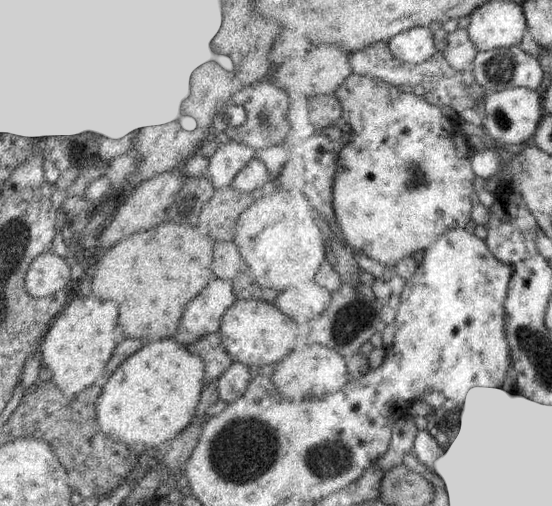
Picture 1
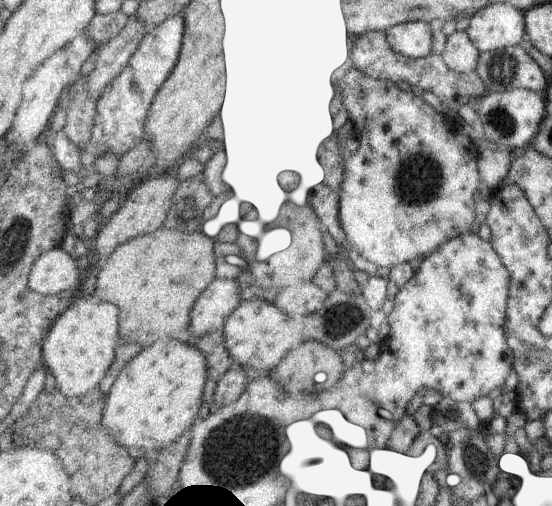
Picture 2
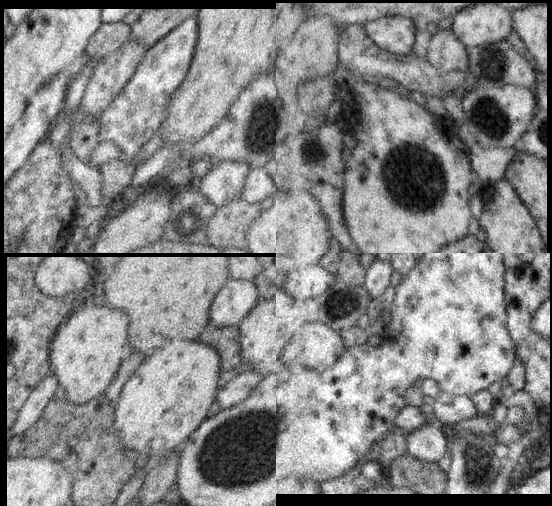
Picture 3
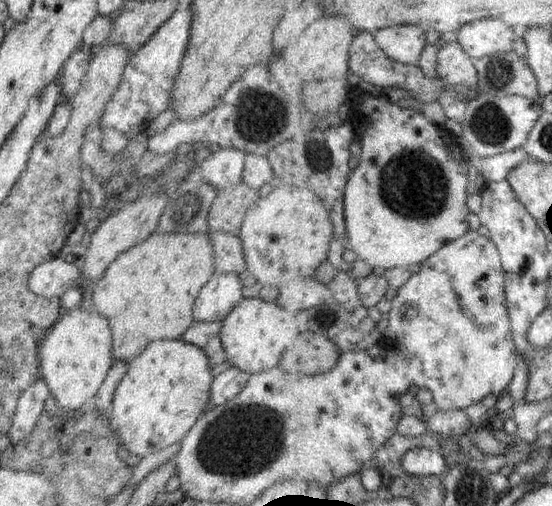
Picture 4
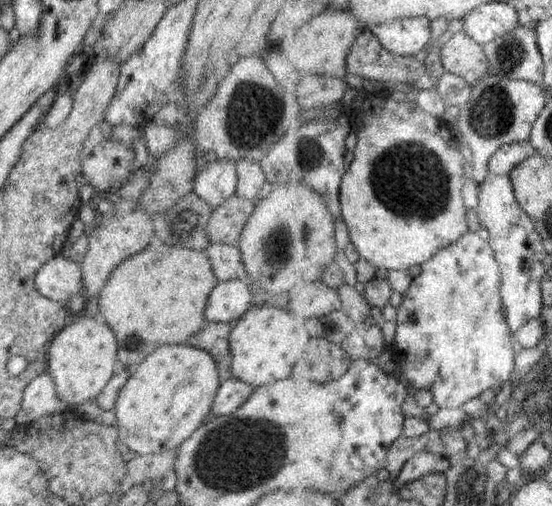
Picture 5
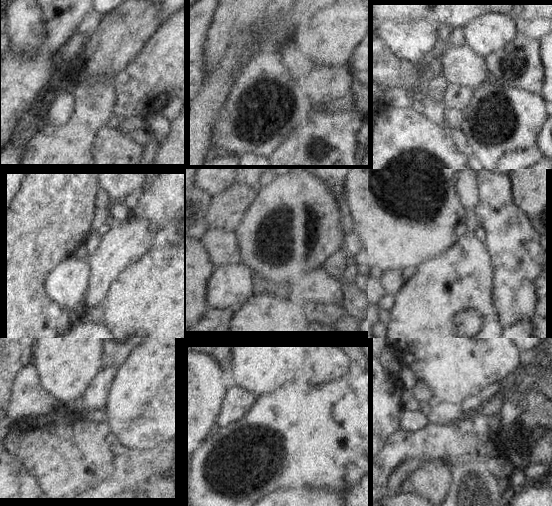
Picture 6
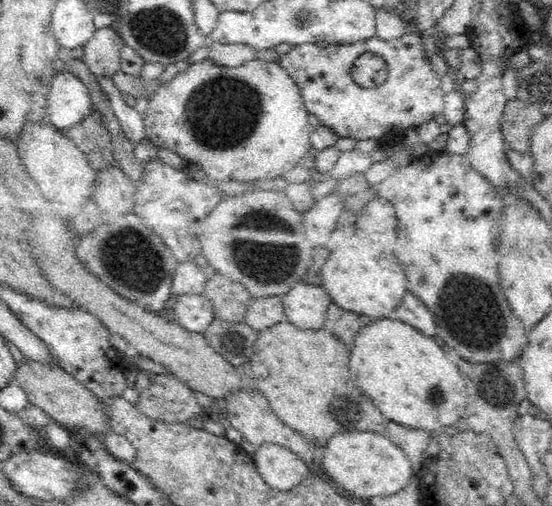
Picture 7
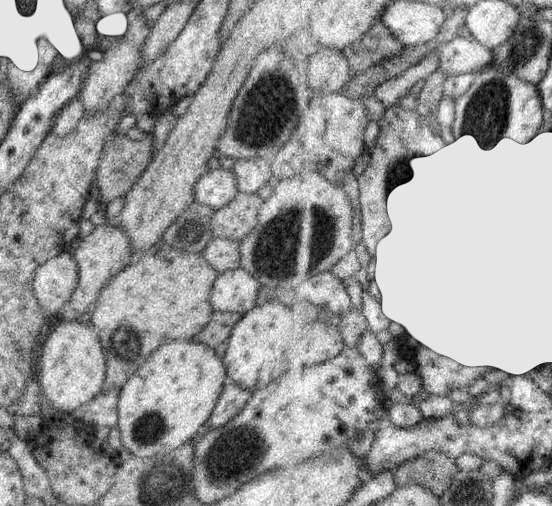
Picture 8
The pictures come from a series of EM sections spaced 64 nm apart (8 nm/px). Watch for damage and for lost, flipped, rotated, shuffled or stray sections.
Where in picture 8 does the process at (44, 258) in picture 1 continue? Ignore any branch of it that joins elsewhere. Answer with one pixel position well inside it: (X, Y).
(56, 280)

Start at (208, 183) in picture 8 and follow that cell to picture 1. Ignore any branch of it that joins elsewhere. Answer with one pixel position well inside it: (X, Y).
(230, 159)

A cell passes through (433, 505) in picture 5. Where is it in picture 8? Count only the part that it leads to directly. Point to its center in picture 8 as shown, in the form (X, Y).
(436, 470)

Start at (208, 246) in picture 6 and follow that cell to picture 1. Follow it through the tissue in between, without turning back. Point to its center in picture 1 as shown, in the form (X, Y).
(228, 262)

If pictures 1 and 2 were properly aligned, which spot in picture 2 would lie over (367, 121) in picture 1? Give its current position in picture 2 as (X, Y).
(369, 121)

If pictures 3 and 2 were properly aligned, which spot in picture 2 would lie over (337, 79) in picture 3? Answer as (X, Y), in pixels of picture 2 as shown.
(350, 83)

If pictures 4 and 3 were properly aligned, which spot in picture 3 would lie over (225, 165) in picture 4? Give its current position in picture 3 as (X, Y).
(224, 182)

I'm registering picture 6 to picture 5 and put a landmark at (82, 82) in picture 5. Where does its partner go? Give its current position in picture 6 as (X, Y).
(80, 79)

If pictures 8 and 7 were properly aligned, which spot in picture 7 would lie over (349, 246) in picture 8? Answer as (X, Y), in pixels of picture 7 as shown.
(277, 190)

